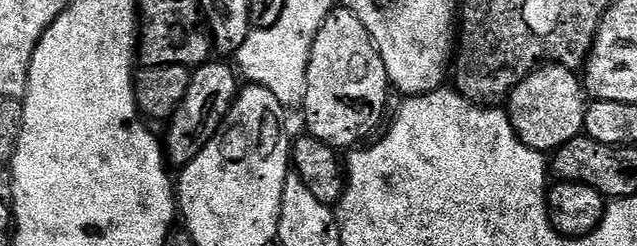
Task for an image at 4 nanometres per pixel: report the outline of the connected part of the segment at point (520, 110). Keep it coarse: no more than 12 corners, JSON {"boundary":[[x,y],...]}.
{"boundary":[[542,65],[509,92],[531,149],[585,130],[587,92],[572,67]]}

